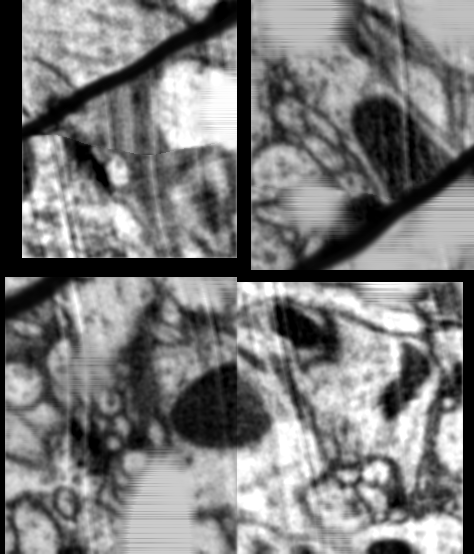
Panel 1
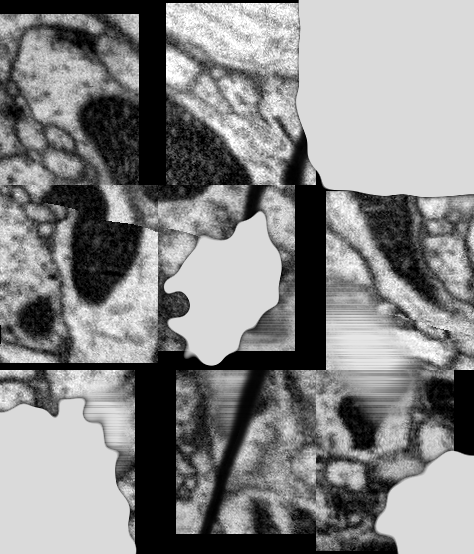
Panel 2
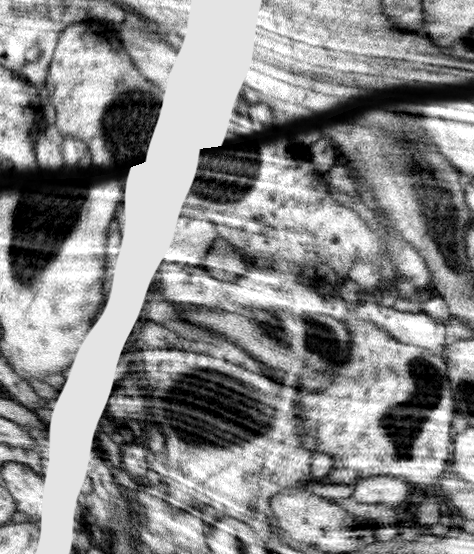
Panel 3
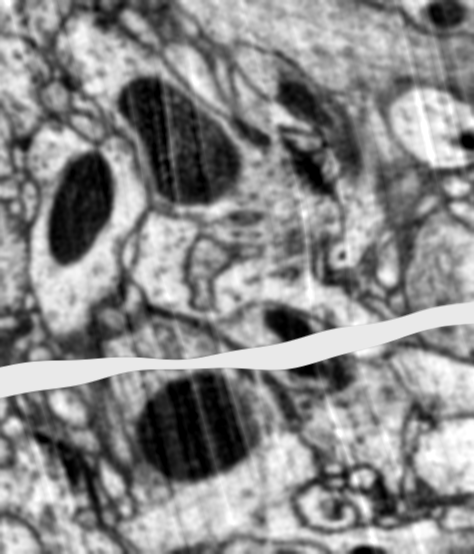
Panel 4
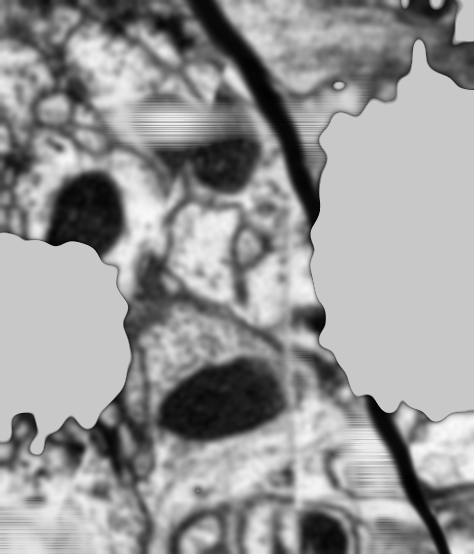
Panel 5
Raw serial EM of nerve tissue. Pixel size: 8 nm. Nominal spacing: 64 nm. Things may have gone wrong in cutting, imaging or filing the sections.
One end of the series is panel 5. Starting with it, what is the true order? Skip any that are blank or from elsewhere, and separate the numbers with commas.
5, 4, 1, 3, 2

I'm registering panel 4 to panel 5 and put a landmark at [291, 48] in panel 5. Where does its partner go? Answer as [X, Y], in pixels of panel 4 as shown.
[315, 45]

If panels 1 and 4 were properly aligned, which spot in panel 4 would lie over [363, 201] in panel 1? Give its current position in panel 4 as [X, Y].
[88, 163]

